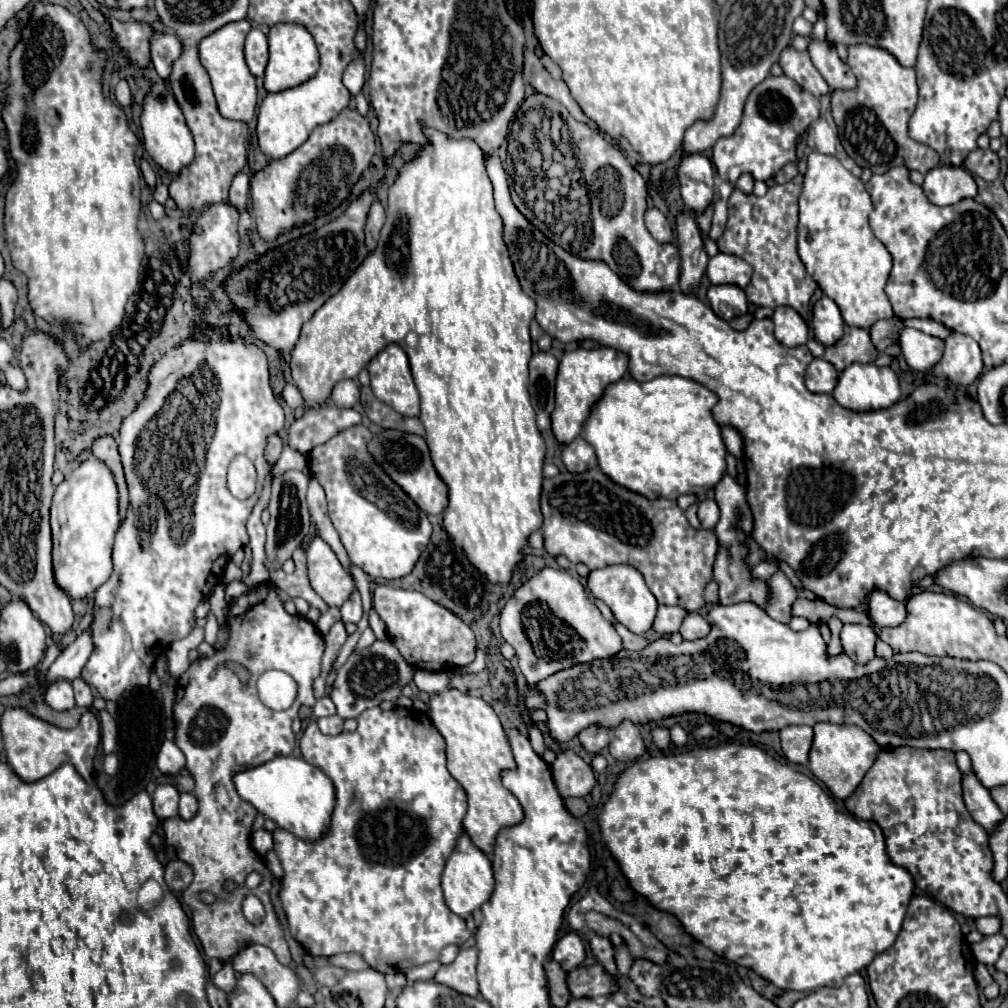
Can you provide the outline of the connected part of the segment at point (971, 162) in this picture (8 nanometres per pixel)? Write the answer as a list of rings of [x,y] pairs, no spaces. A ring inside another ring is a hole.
[[[976,148],[974,152],[970,152],[968,158],[964,160],[964,166],[972,174],[976,174],[976,176],[980,176],[984,180],[996,180],[998,174],[1000,174],[1000,158],[990,148],[988,150]]]

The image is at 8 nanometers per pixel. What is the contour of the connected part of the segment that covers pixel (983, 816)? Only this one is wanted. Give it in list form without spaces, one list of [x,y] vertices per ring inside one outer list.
[[[974,774],[964,776],[962,788],[968,812],[988,834],[992,834],[1006,816],[1000,812],[1000,808],[996,808],[996,802],[992,800],[990,792],[980,784],[980,780]]]

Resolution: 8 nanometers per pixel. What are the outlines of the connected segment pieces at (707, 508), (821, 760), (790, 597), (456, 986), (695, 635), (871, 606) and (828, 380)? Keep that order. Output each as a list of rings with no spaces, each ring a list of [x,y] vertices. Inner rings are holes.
[[[706,498],[700,502],[698,506],[698,518],[700,518],[700,524],[702,528],[706,530],[712,530],[720,518],[720,510],[718,510],[718,504],[712,500],[712,498]]]
[[[818,722],[814,726],[814,742],[810,748],[808,766],[812,774],[822,780],[836,798],[844,800],[856,790],[856,784],[860,784],[864,772],[868,772],[872,766],[872,760],[876,760],[878,750],[880,746],[872,740],[872,736],[858,726]]]
[[[776,572],[772,578],[770,578],[770,588],[772,588],[772,604],[768,604],[768,614],[774,618],[774,620],[780,620],[780,622],[790,622],[790,616],[788,616],[788,608],[792,606],[792,602],[798,598],[798,592],[796,588],[790,584],[790,580],[786,578],[784,572]]]
[[[462,948],[452,964],[446,964],[438,970],[434,980],[444,986],[450,986],[452,990],[456,990],[460,994],[478,996],[476,962],[478,962],[478,950],[476,948]]]
[[[690,612],[684,622],[682,622],[682,628],[680,628],[680,634],[684,640],[698,640],[698,638],[704,638],[708,636],[710,632],[710,624],[708,620],[698,614],[698,612]]]
[[[872,592],[868,598],[868,614],[876,626],[900,626],[906,618],[906,604],[890,598],[886,592]]]
[[[814,358],[806,370],[806,386],[810,392],[830,394],[838,382],[838,370],[824,358]]]

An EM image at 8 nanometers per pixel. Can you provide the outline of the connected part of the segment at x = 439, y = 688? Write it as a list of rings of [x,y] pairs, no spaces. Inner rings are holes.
[[[416,670],[414,676],[414,684],[418,686],[418,690],[428,692],[428,694],[438,694],[444,692],[448,686],[450,676],[446,672],[428,672],[428,670]]]

